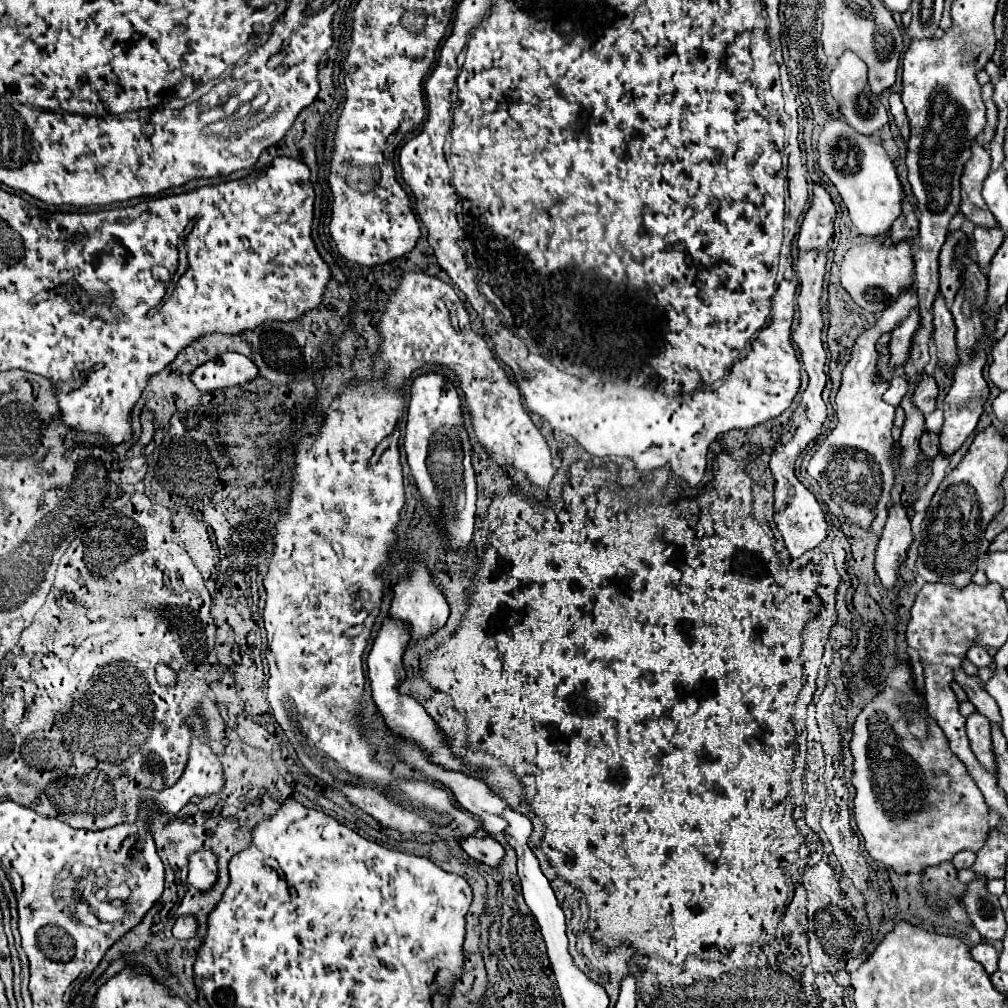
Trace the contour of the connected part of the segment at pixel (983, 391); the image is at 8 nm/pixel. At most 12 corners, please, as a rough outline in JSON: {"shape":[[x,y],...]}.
{"shape":[[982,343],[962,361],[944,401],[940,453],[954,455],[988,399]]}

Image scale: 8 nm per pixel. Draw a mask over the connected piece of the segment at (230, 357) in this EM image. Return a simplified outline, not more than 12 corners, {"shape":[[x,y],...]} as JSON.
{"shape":[[240,353],[200,365],[190,379],[202,393],[238,387],[260,377]]}

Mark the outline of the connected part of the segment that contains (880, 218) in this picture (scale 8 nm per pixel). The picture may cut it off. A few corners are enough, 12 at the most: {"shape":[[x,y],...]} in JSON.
{"shape":[[842,119],[820,133],[820,169],[856,229],[888,235],[904,193],[882,143]]}

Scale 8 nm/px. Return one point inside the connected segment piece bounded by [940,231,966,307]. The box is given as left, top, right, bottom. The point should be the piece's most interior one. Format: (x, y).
(950, 282)

